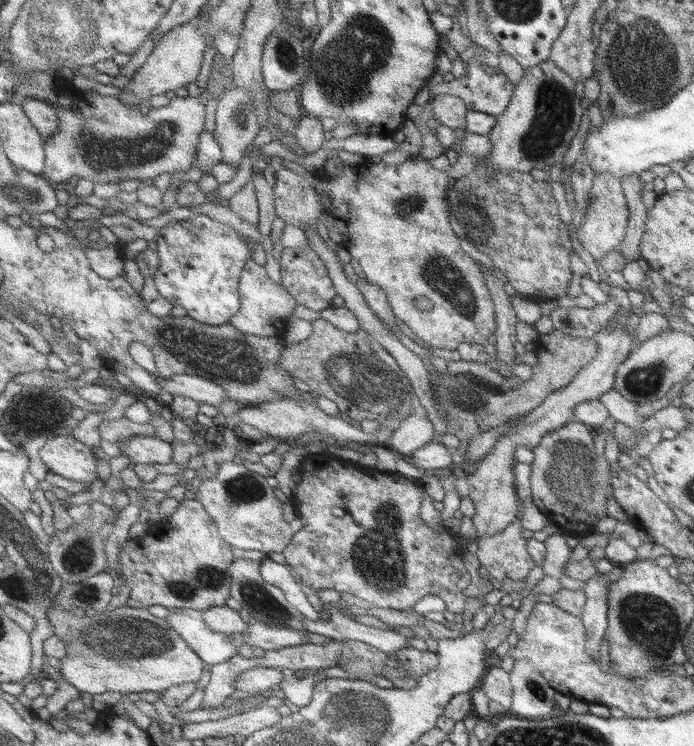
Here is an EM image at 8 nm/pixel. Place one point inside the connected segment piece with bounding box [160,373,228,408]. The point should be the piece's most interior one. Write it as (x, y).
(195, 387)

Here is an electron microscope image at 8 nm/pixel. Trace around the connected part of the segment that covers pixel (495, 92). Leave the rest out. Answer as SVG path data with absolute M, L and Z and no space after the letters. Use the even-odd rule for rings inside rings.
M472 58L465 64L466 72L450 83L429 87L430 93L460 98L468 111L497 117L504 113L513 96L514 85L506 75Z

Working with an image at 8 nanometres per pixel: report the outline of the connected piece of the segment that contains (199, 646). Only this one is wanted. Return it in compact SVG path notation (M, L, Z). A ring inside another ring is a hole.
M193 608L172 609L167 618L207 664L215 667L239 655L239 644L230 635L212 629L204 611Z

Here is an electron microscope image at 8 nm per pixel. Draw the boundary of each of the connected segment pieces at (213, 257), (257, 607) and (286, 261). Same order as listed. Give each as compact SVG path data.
M201 213L187 221L174 220L159 231L157 250L161 266L154 277L160 296L186 309L198 322L228 324L240 313L241 278L254 254L248 237Z
M236 559L231 565L231 576L234 580L231 594L248 611L252 621L262 621L270 626L286 627L294 630L308 630L308 618L292 604L284 590L264 579L261 562Z
M320 254L282 258L282 274L283 285L300 305L316 313L330 308L335 284Z

